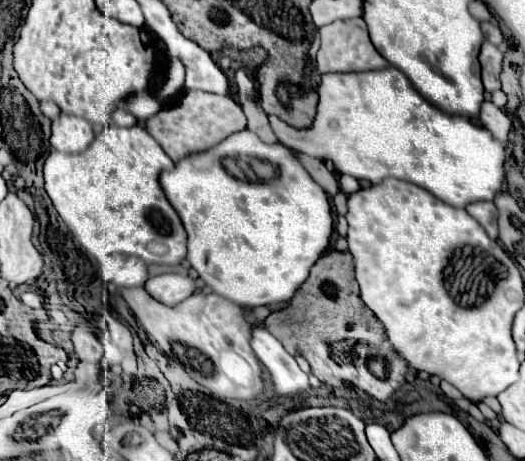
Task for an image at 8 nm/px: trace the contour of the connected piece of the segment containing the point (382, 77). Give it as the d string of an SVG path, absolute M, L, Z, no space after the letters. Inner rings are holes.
M394 66L370 72L322 74L316 118L310 130L296 130L278 118L272 120L272 128L284 146L320 160L330 160L338 174L348 174L358 180L364 178L372 184L378 184L388 176L398 180L406 178L454 208L464 208L478 200L492 200L492 194L496 194L504 182L504 146L482 126L460 116L448 116L432 106Z

